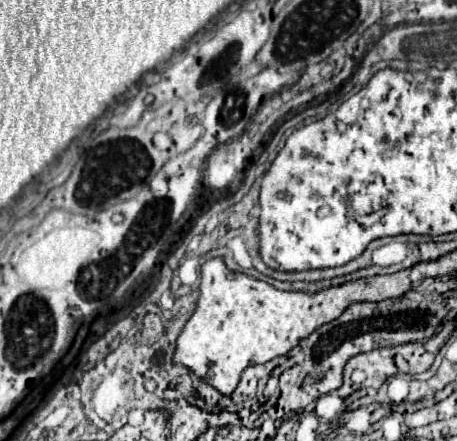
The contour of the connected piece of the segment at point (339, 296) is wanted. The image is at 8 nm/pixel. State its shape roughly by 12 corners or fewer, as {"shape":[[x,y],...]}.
{"shape":[[202,265],[174,361],[230,395],[246,367],[286,355],[356,301],[412,289],[412,267],[274,289]]}

